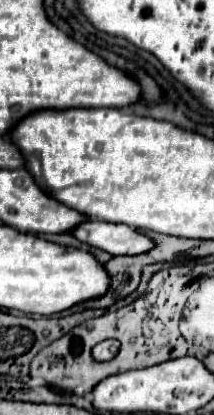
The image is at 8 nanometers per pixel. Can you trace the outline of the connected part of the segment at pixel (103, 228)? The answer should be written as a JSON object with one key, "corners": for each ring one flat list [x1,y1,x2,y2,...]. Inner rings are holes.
{"corners":[[86,221,80,227,76,227,72,235,78,237,82,243,104,249,112,255,140,255,156,247,156,243,150,237,138,233,136,229,124,223]]}

